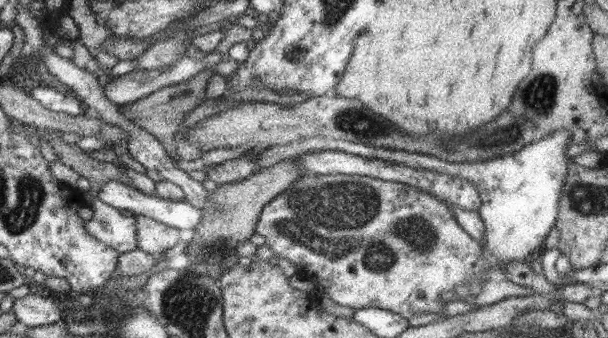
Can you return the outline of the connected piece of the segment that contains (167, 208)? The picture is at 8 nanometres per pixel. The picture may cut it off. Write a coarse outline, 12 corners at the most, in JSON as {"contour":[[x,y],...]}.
{"contour":[[120,181],[100,184],[96,199],[133,216],[195,231],[202,210],[147,195]]}

